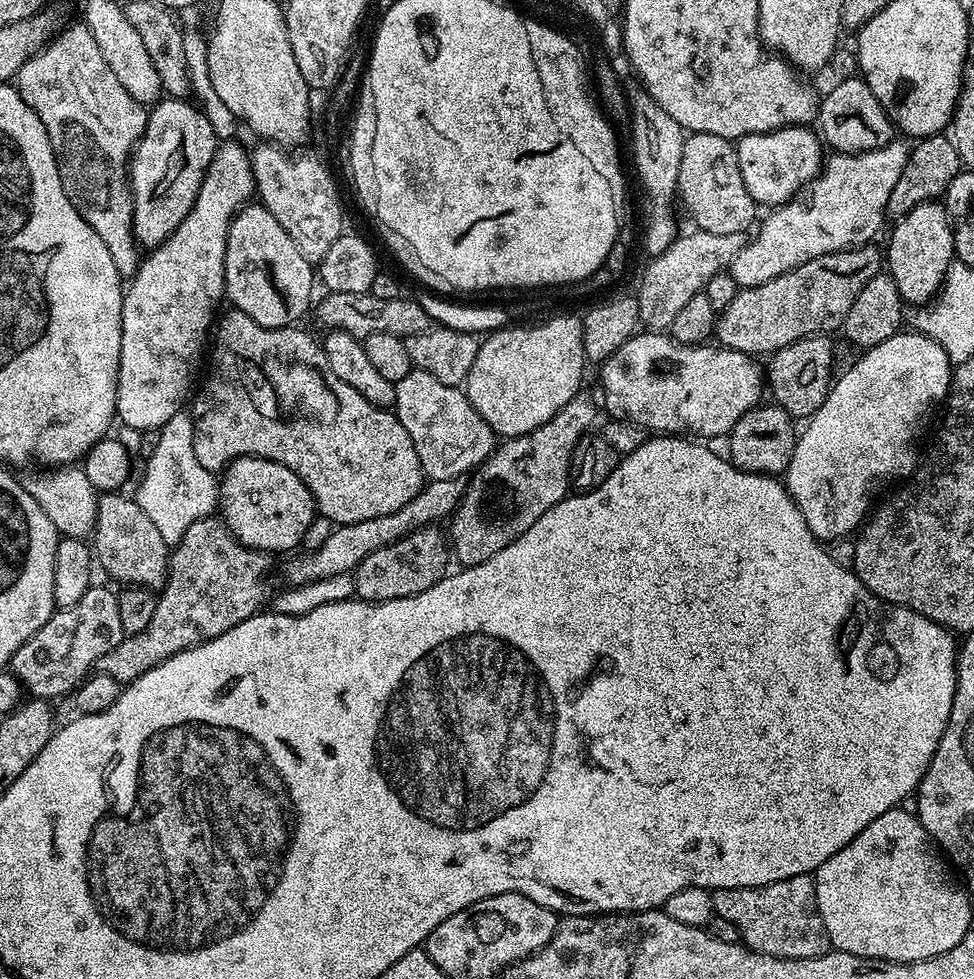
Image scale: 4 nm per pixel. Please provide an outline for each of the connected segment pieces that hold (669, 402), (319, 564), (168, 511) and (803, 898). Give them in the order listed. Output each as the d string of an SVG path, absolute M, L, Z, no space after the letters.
M651 330L641 331L639 334L629 338L624 345L620 347L609 360L603 361L599 365L600 368L600 388L604 391L602 397L603 407L608 407L608 416L612 418L623 418L632 420L636 424L640 424L643 428L647 428L656 434L687 434L692 438L708 438L704 436L720 436L727 437L732 431L734 425L738 422L738 418L742 418L751 408L761 403L763 394L766 392L766 376L755 359L746 355L745 352L735 352L723 346L715 346L716 348L708 348L709 346L697 346L695 344L679 344L677 340L672 339L671 335L664 332L653 332Z
M459 476L454 478L442 478L441 480L428 480L420 493L413 498L402 510L394 514L386 514L382 518L366 518L366 522L354 522L333 527L330 538L325 545L313 552L305 551L304 556L293 555L288 564L289 585L309 584L318 578L330 578L334 574L352 574L356 567L366 558L366 554L374 554L374 550L382 550L382 546L390 546L406 534L410 534L419 528L439 525L439 520L447 521L456 507L460 505L460 499L464 497L466 484Z
M182 410L161 426L158 446L146 458L144 477L134 491L134 499L154 521L169 546L180 543L182 534L202 518L213 515L218 508L218 480L194 454L194 426L192 417Z
M811 875L786 878L753 888L717 888L712 892L712 911L726 918L726 922L731 922L734 930L738 930L744 947L751 948L753 952L770 954L783 960L805 960L824 956L830 950L826 926L822 926L816 905L816 882Z

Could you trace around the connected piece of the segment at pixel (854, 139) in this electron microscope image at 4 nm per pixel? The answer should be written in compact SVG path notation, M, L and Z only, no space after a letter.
M863 78L842 80L833 85L828 93L823 93L818 113L818 132L829 149L836 152L869 152L893 140L892 120Z

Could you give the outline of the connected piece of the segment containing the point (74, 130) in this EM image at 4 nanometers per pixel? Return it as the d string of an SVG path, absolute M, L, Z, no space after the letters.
M76 22L67 28L68 25L57 32L41 52L35 52L24 63L22 70L14 77L14 84L20 89L24 101L34 109L38 118L42 118L42 126L46 126L50 146L56 155L58 174L62 178L62 190L66 190L70 202L92 227L94 234L102 238L121 277L130 278L140 267L142 252L132 232L132 190L128 182L128 162L144 132L149 109L126 94L114 70L110 70L106 58L102 58L102 50L98 50L94 34L90 34L83 22Z

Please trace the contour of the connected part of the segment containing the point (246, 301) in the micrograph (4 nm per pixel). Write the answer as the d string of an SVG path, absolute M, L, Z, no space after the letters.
M259 202L245 204L230 222L226 238L224 290L231 307L254 318L258 326L291 328L313 303L312 280L314 284L313 265L278 226L278 218Z

